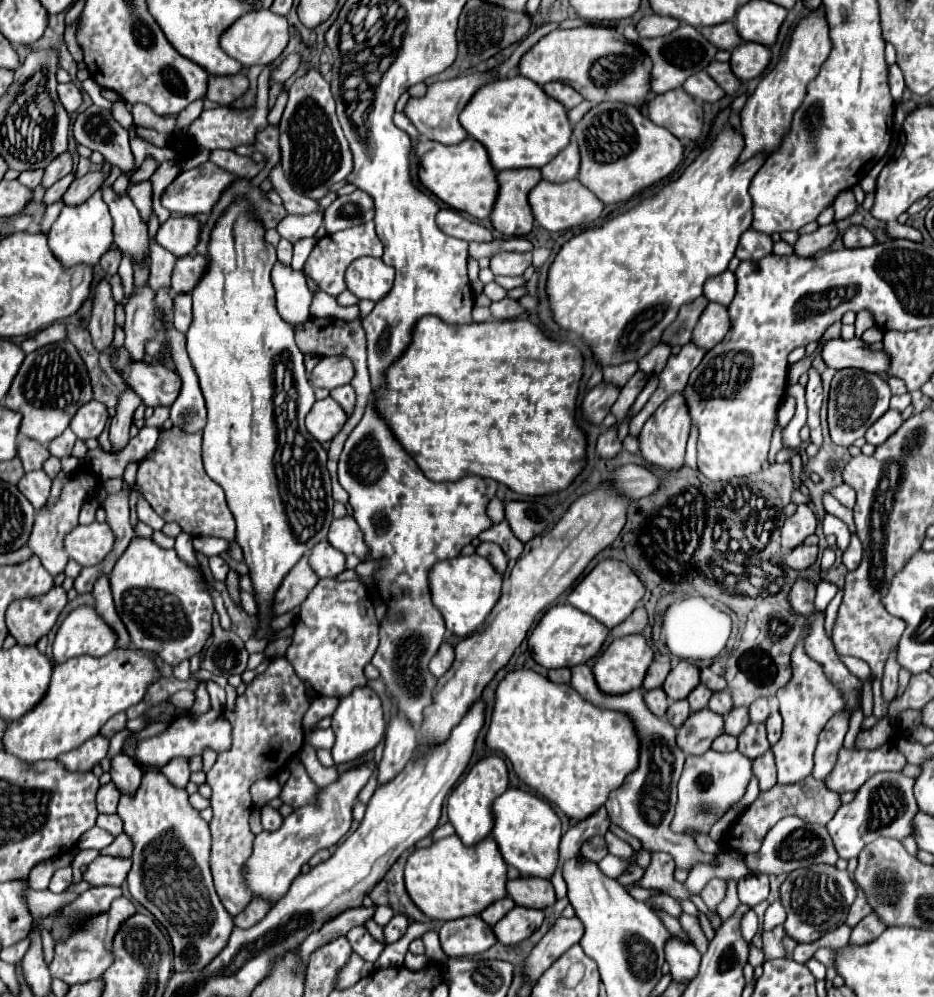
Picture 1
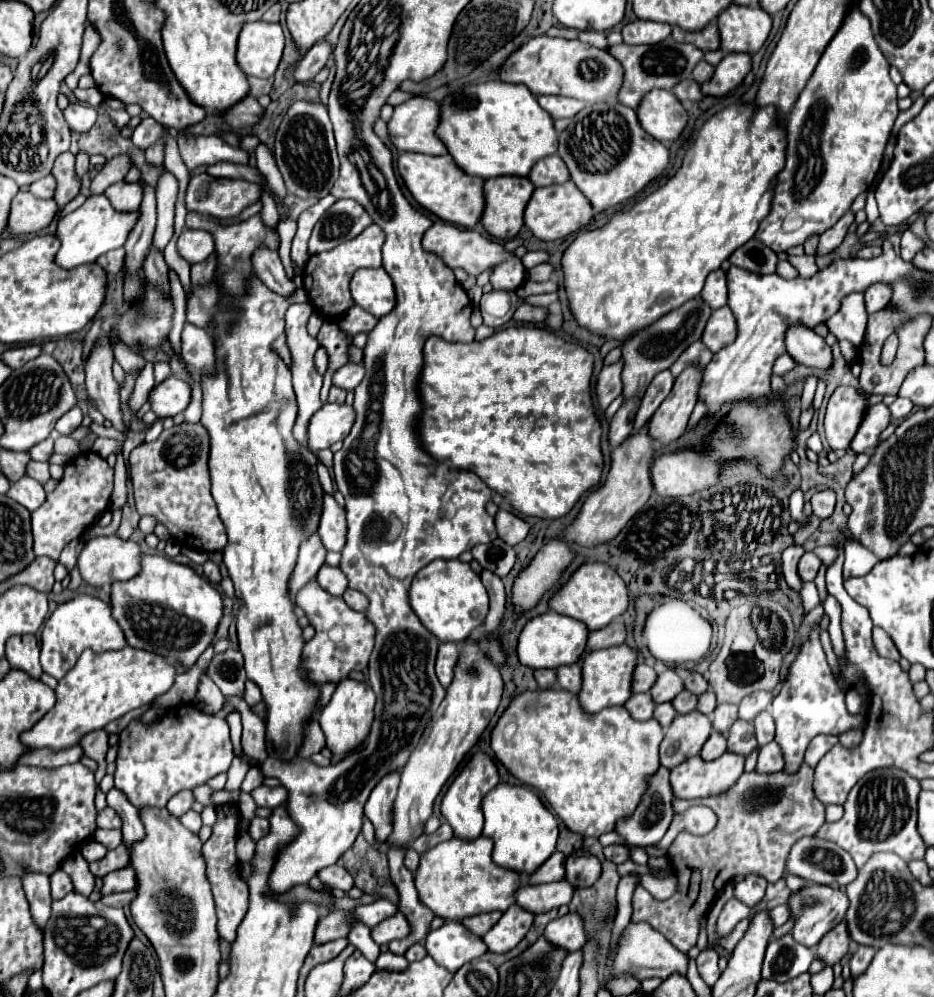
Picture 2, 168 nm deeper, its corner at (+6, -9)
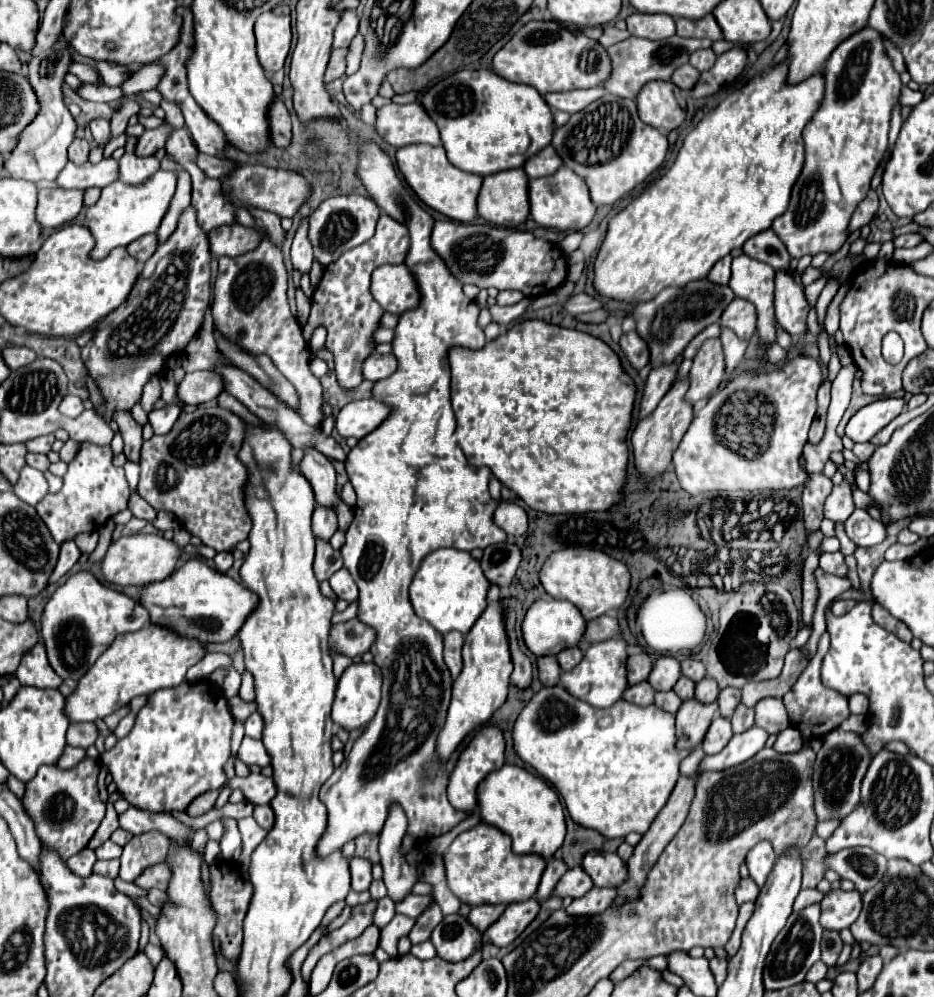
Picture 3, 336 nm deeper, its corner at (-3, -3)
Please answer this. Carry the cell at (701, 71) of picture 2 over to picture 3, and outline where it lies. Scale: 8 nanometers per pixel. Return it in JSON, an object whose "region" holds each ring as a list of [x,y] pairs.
{"region":[[[708,48],[708,50],[696,50],[696,52],[690,56],[690,64],[692,64],[696,70],[700,70],[700,72],[710,70],[710,68],[714,66],[714,62],[716,62],[716,54],[712,52],[712,48]]]}

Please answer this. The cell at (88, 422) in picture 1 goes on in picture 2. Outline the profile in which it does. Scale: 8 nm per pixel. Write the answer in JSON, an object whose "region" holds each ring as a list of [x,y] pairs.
{"region":[[[73,406],[69,412],[65,412],[65,416],[61,416],[61,420],[57,420],[55,430],[59,434],[67,436],[67,434],[71,434],[81,424],[81,420],[83,420],[83,412],[77,406]]]}

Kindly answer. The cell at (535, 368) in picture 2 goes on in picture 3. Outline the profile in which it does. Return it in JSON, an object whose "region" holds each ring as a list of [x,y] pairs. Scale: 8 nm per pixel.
{"region":[[[524,320],[514,324],[506,334],[494,338],[492,342],[486,342],[480,350],[470,350],[462,346],[454,346],[448,350],[448,360],[452,368],[452,410],[458,420],[456,428],[456,440],[462,452],[466,454],[468,462],[474,466],[488,466],[492,474],[512,492],[516,492],[526,506],[538,512],[546,514],[582,514],[592,510],[608,510],[614,502],[618,502],[618,490],[626,476],[626,464],[628,464],[628,446],[626,446],[626,430],[628,422],[632,418],[632,406],[634,406],[634,382],[630,376],[626,376],[620,368],[618,356],[612,352],[608,344],[602,340],[578,332],[568,330],[562,326],[548,324],[544,320]]]}

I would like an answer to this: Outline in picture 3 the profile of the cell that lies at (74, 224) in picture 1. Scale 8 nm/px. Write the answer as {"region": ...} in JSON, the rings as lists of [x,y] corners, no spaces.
{"region":[[[158,170],[150,180],[138,186],[126,186],[124,182],[112,182],[102,188],[100,200],[86,212],[86,228],[94,236],[94,248],[90,250],[92,260],[102,260],[116,246],[128,246],[140,236],[152,234],[158,230],[168,204],[176,190],[176,176],[166,170]]]}

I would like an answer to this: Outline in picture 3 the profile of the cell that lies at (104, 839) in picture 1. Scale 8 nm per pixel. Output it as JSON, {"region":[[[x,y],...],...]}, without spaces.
{"region":[[[106,840],[102,846],[96,848],[96,856],[100,860],[112,860],[112,858],[120,858],[122,854],[122,848],[118,844],[114,844],[112,840]]]}

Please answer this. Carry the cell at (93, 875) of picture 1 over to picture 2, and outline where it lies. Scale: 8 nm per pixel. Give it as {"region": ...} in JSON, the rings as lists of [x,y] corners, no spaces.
{"region":[[[125,866],[103,878],[103,888],[101,888],[103,894],[129,892],[129,890],[137,890],[137,876],[133,872],[133,866]]]}

